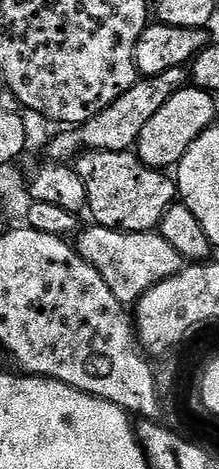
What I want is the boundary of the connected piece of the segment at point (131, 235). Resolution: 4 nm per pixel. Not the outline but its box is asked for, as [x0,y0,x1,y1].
[74,223,185,306]

